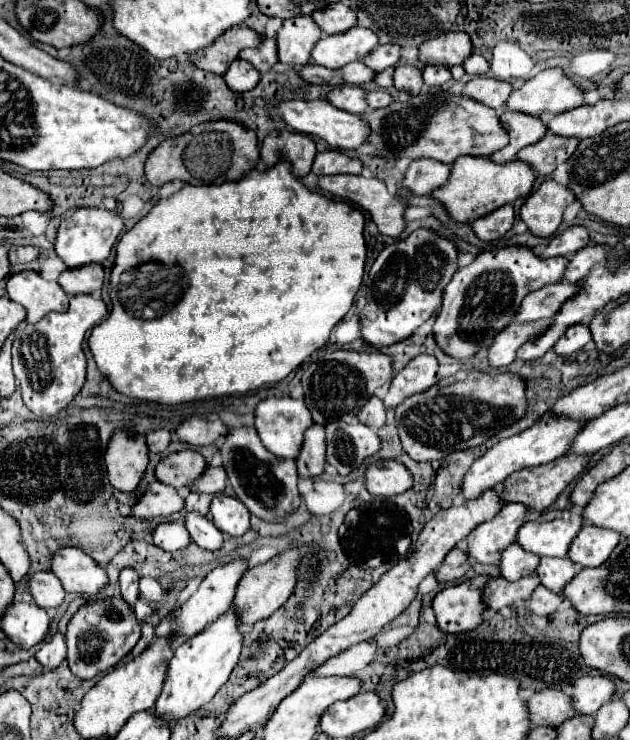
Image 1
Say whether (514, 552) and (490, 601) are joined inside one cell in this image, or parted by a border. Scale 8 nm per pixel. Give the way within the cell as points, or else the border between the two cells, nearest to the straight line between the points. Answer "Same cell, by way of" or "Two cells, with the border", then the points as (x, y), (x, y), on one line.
Two cells, with the border (500, 576), (501, 578), (507, 579), (508, 581), (514, 582), (518, 581), (518, 579), (523, 579), (524, 577), (529, 577), (530, 575), (535, 574)

